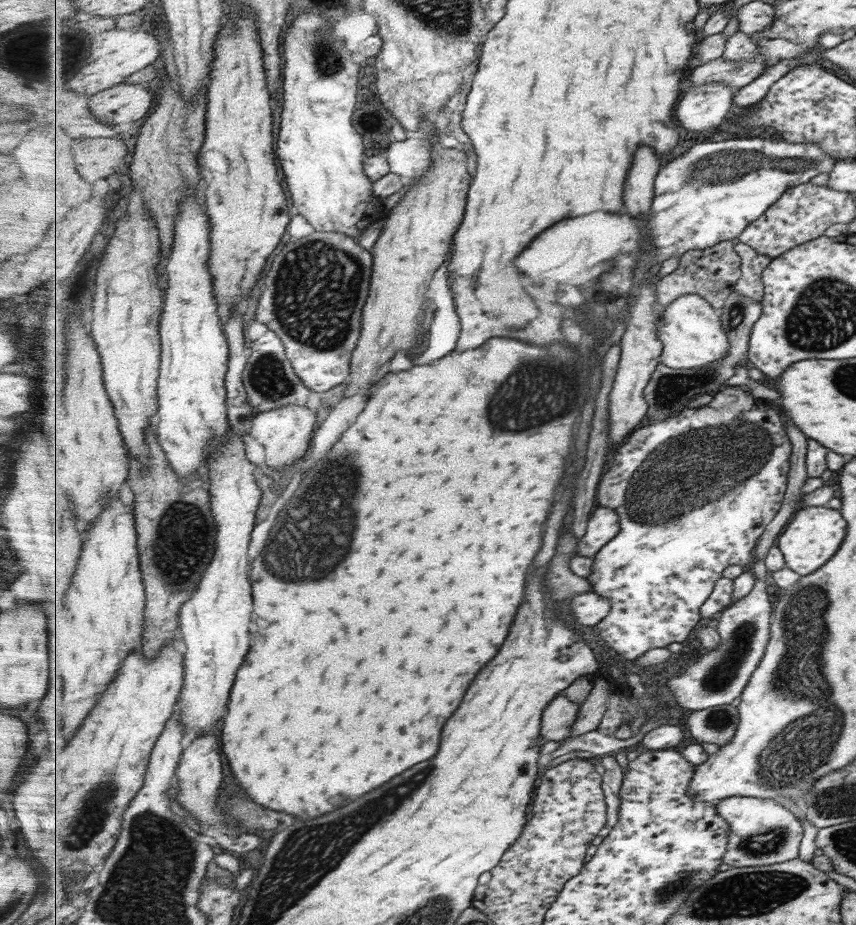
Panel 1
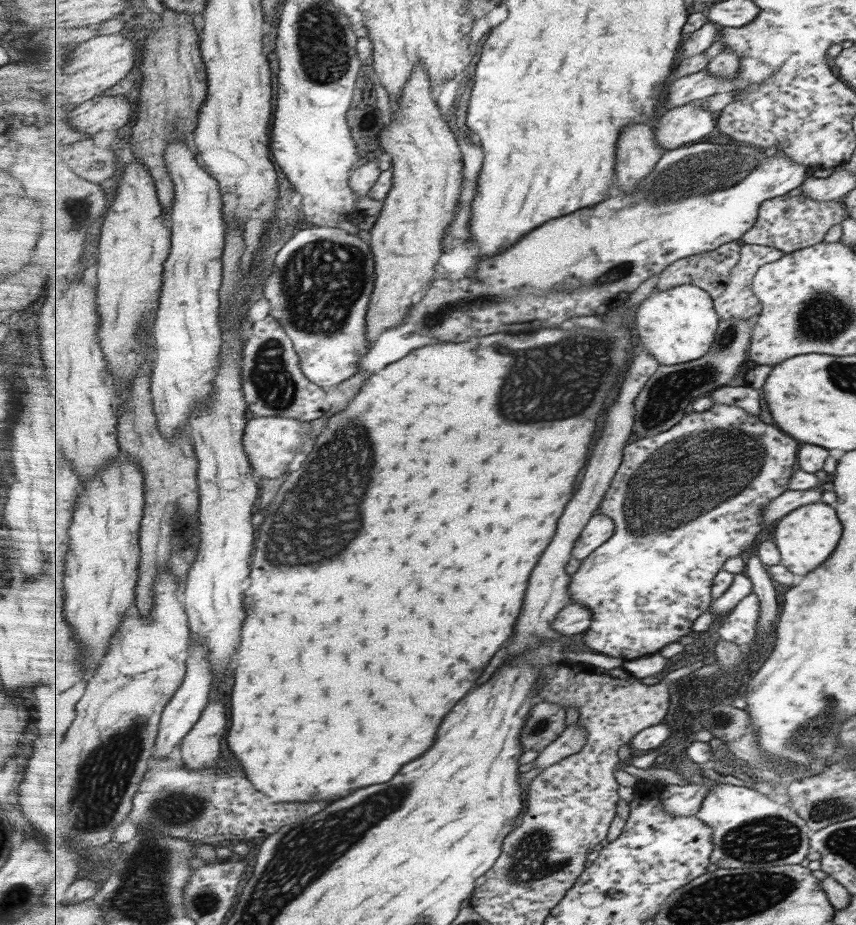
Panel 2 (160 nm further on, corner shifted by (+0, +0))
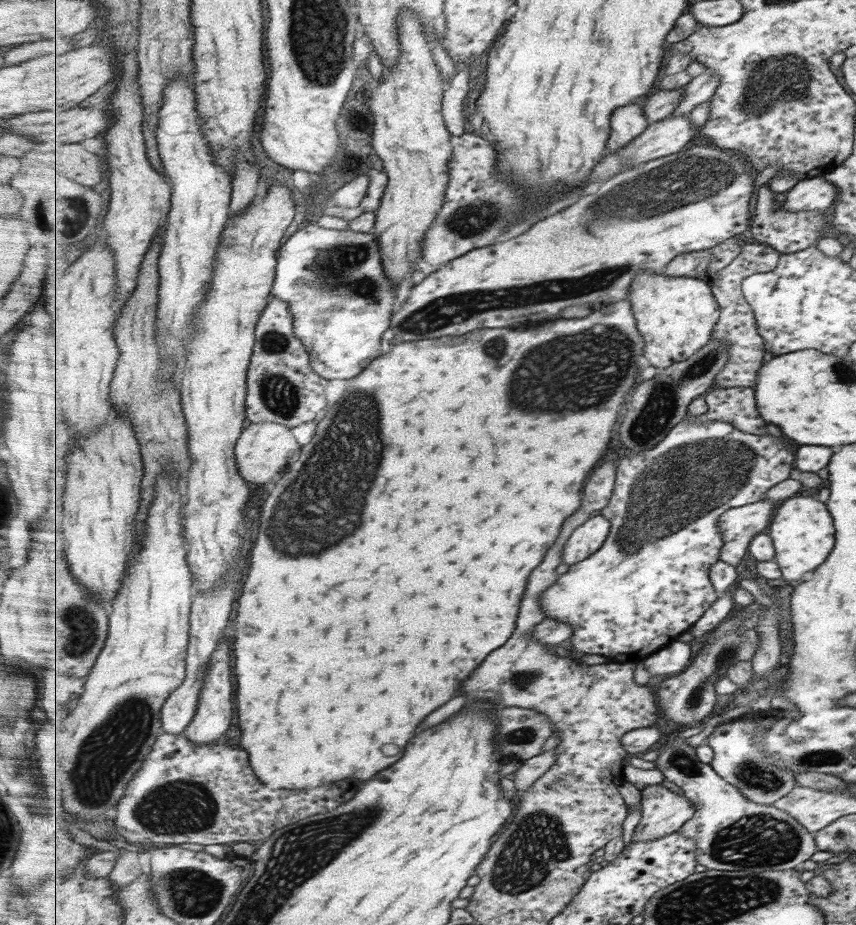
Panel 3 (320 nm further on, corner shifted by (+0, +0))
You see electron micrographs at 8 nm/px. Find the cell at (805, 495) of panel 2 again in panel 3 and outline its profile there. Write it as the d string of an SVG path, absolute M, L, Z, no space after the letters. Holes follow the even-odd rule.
M783 500L759 501L733 509L720 518L720 531L724 535L724 548L720 560L737 566L749 553L754 536L769 528L777 508Z

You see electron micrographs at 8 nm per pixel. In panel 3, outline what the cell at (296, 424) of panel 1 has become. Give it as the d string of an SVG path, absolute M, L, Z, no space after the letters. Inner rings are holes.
M279 422L251 423L236 444L236 461L239 463L240 474L247 482L273 485L273 480L287 470L289 462L295 460L301 448L293 436L292 427Z

